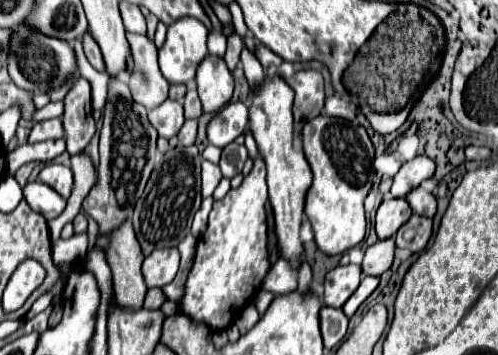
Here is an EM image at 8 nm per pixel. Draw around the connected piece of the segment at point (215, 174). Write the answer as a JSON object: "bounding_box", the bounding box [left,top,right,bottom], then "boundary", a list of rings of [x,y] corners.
{"bounding_box":[202,160,222,198],"boundary":[[[202,160],[202,196],[204,198],[214,192],[214,186],[218,186],[220,178],[222,178],[220,168],[208,160]]]}

